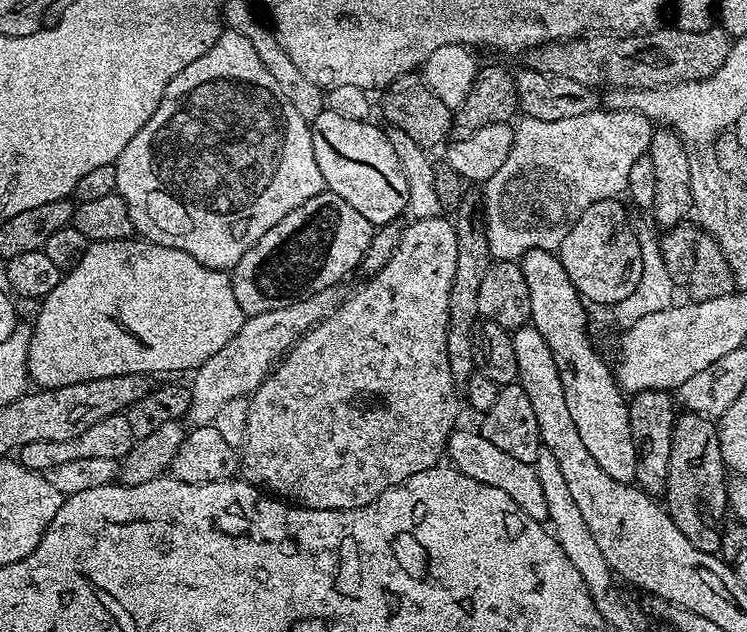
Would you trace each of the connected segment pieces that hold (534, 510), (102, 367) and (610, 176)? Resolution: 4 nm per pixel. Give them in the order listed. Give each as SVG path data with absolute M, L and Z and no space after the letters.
M453 431L448 438L446 456L447 459L452 459L449 460L451 467L478 482L486 482L486 486L498 486L498 490L506 490L506 494L510 494L510 498L514 498L514 502L518 502L518 506L522 506L526 514L543 521L547 517L547 506L535 467L514 458L514 454L506 454L506 450L498 450L498 446L494 446L494 442L486 442L486 438L479 431L460 431Z
M129 238L127 240L111 240L110 242L92 242L89 243L86 254L82 254L82 258L72 268L67 269L61 275L58 286L54 286L54 290L50 290L50 294L46 294L43 300L39 301L38 308L40 313L37 314L36 320L32 324L32 337L30 338L30 350L28 351L28 379L37 389L61 388L62 386L74 386L78 382L90 382L98 378L110 378L111 376L125 376L126 374L157 374L156 372L188 372L200 367L202 362L206 362L206 358L210 358L214 354L218 354L218 350L222 350L222 346L226 346L226 342L230 342L230 338L234 338L234 334L238 334L238 330L244 325L246 319L242 306L238 306L238 298L234 298L234 290L232 289L232 278L228 272L219 272L216 268L207 268L202 266L202 262L198 262L194 258L190 258L190 254L186 254L182 250L174 250L166 246L158 246L152 244L143 238Z
M597 110L594 112L587 112L586 114L578 114L574 118L558 118L554 122L546 122L545 120L529 120L527 118L521 119L521 124L518 123L514 128L514 142L512 143L512 149L510 154L506 158L506 162L502 162L502 166L498 166L498 171L489 180L483 181L482 188L484 188L484 196L482 192L482 215L484 217L484 233L486 234L486 242L490 246L490 254L492 255L493 261L498 260L515 260L519 261L520 257L525 256L530 250L537 248L538 250L546 250L547 252L556 252L559 249L560 244L566 238L566 234L574 226L576 219L581 216L584 211L590 206L594 206L594 202L602 202L603 200L611 200L613 198L619 197L621 193L627 189L628 179L630 178L630 169L634 166L634 162L638 162L638 158L642 158L648 151L649 144L651 142L652 133L654 131L654 125L652 121L647 120L640 112L635 110L607 110L608 112L603 112L603 110Z

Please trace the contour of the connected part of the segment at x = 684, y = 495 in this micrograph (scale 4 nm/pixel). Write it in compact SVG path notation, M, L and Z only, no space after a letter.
M681 411L670 442L670 474L668 487L662 496L666 501L668 517L686 534L686 539L698 550L719 553L720 532L712 525L712 515L727 505L726 465L720 449L720 433L709 417Z

